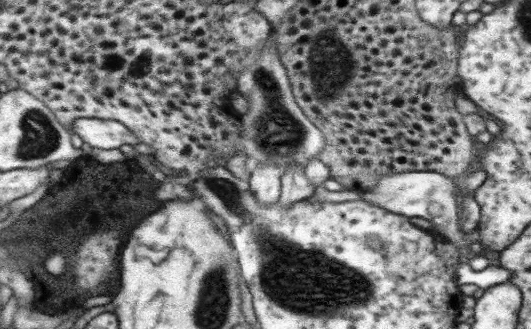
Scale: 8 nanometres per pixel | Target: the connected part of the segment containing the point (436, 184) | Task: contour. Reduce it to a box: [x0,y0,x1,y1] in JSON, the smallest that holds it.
[358,171,464,251]

